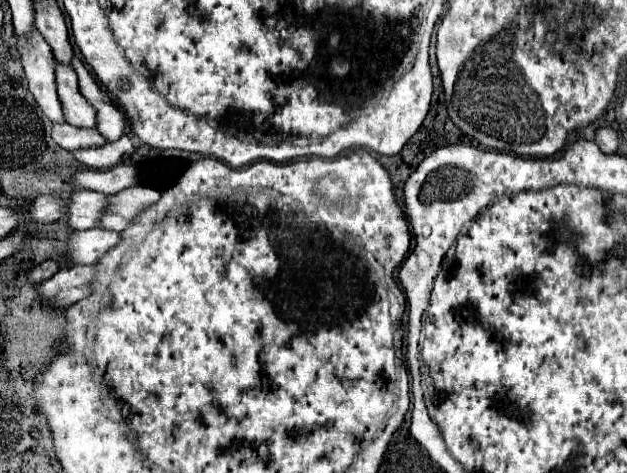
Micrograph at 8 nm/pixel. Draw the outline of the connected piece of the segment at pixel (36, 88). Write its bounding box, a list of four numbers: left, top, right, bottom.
[17,30,65,124]

